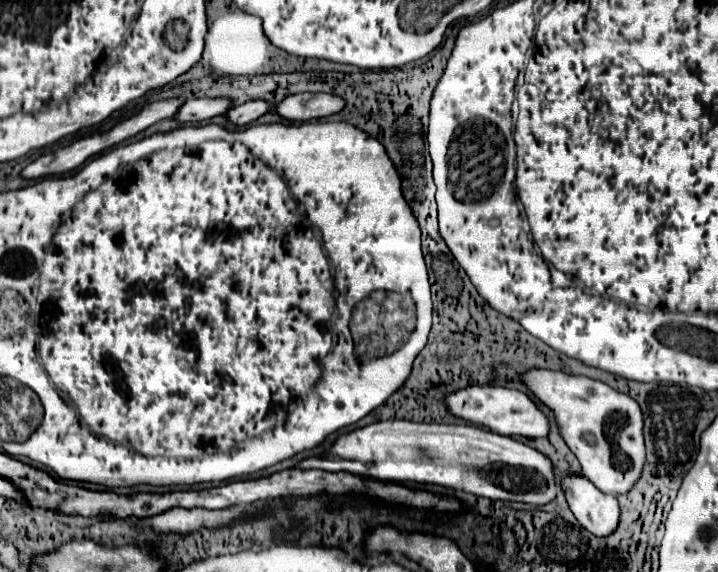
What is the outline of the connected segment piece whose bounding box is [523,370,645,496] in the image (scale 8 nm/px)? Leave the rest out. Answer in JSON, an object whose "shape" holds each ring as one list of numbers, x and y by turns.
{"shape":[[529,370,523,382,533,390,535,396,539,396,539,400,543,400,555,412,555,418,561,426,561,434,569,444,569,448,579,458,583,474,601,492,619,496,619,494,627,494,637,484,645,464,645,440,643,440,643,414,631,396,617,392,599,380,591,380,585,376,569,376,551,370]]}

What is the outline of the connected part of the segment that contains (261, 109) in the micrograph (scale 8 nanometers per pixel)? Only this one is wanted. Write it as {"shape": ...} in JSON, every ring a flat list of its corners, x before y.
{"shape":[[251,100,251,102,245,102,241,106,233,106,227,112,227,116,229,116,229,120,233,124,243,126,243,124,255,122,259,116,263,116,263,114,267,114,271,110,275,110,275,104,273,102,267,102,267,100]]}

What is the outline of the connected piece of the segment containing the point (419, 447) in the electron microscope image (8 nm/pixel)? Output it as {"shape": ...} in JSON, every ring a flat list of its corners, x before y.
{"shape":[[407,420,375,422,339,436,329,452,319,458,301,460,299,468,321,468,329,472,347,470,391,482,439,484,491,500,523,502,531,506,545,506,561,492,551,458,515,438,477,426,417,424]]}

